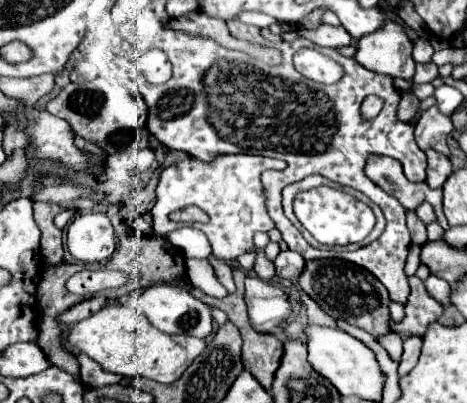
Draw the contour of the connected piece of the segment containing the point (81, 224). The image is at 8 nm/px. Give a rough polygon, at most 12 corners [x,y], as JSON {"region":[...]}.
{"region":[[80,212],[66,246],[80,262],[104,262],[116,248],[106,214]]}

